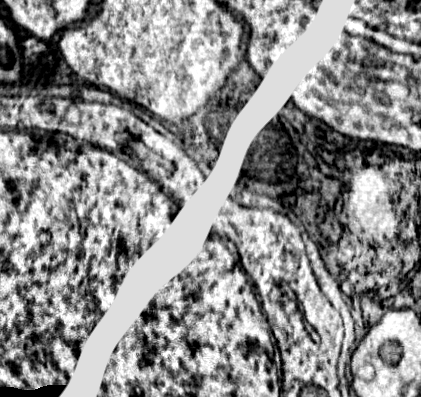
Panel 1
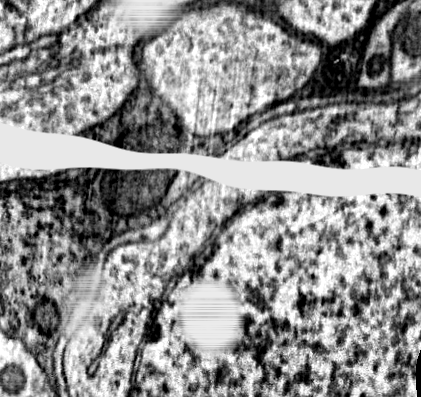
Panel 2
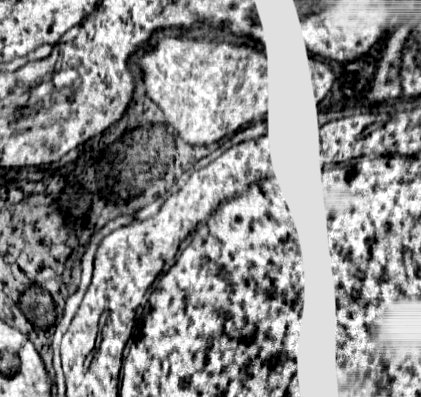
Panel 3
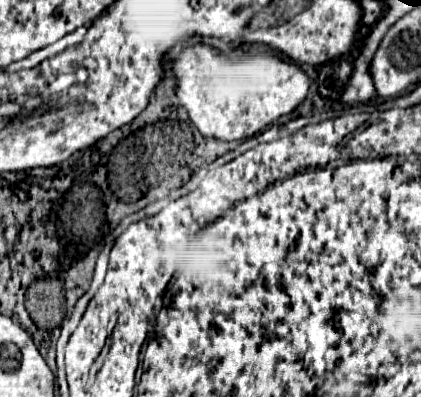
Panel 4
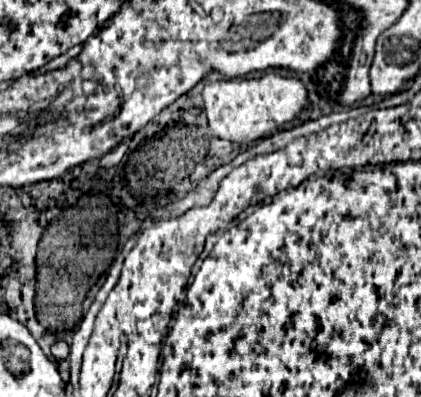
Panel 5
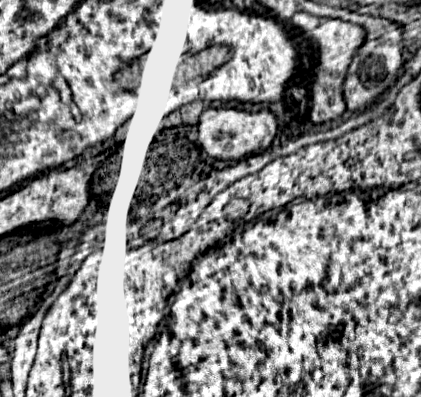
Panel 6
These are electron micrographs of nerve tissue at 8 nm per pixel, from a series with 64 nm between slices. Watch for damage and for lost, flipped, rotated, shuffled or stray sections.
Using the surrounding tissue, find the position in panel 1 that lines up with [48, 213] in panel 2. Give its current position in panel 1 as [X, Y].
[355, 186]

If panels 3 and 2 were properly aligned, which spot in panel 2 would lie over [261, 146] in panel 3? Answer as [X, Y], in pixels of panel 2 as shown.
[286, 128]

